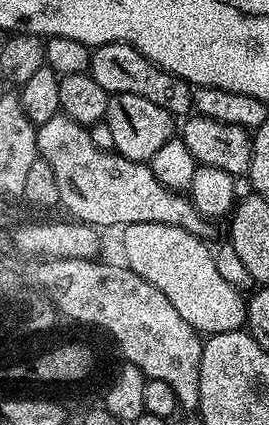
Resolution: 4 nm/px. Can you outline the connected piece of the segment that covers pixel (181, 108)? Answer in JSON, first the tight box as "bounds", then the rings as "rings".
{"bounds":[88,41,193,115],"rings":[[[125,41],[96,46],[89,55],[88,74],[110,95],[114,93],[143,95],[143,99],[159,103],[159,107],[174,115],[185,115],[193,109],[193,89],[189,82],[163,71],[155,63],[151,63],[151,59],[147,59],[138,49],[131,47]]]}

